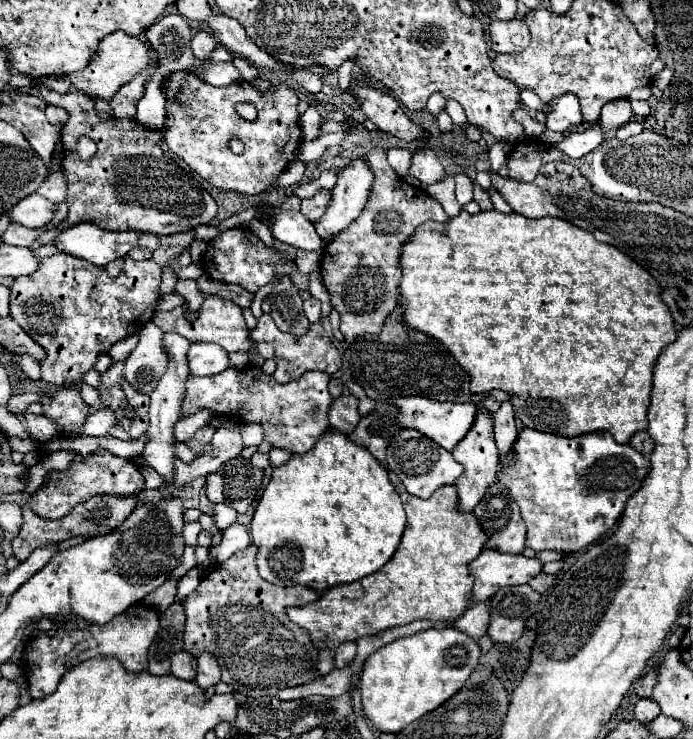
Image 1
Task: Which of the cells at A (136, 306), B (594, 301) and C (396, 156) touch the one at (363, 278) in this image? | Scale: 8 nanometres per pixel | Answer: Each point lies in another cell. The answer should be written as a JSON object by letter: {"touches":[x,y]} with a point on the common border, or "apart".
{"A":"apart","B":{"touches":[401,253]},"C":{"touches":[392,167]}}

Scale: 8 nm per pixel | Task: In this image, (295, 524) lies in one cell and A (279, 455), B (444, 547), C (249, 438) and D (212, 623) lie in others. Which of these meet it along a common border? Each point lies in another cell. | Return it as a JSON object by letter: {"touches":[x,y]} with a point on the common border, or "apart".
{"A":{"touches":[283,463]},"B":{"touches":[387,561]},"C":"apart","D":{"touches":[273,583]}}

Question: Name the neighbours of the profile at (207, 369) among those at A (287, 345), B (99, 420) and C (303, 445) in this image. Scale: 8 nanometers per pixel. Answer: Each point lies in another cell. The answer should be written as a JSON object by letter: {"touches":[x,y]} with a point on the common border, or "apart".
{"A":"apart","B":"apart","C":{"touches":[210,375]}}

